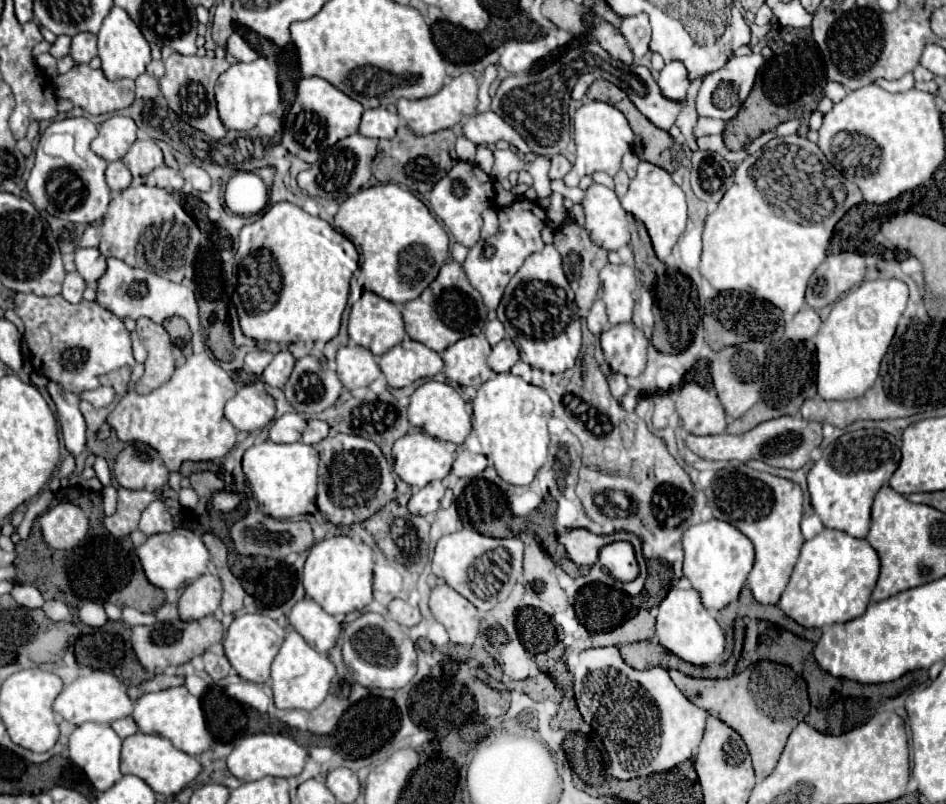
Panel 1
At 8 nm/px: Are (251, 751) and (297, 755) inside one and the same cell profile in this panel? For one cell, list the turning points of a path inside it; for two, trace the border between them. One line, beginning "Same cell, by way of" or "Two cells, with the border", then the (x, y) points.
Same cell, by way of (271, 752)

